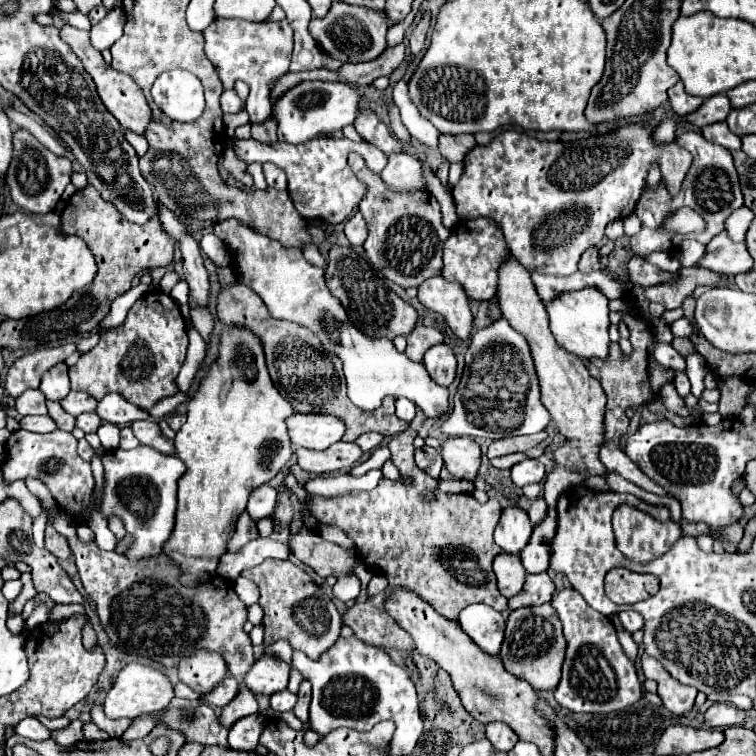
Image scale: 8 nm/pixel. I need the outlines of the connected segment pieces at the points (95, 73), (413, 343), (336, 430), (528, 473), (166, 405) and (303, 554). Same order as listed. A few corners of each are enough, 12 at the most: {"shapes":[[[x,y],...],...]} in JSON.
{"shapes":[[[62,26],[62,40],[94,78],[122,132],[144,136],[152,108],[128,74],[114,70],[88,32]],[[418,324],[408,334],[406,356],[422,362],[430,346],[442,342],[436,328]],[[292,414],[294,446],[326,450],[344,436],[334,414]],[[524,460],[512,466],[512,482],[526,486],[544,478],[544,464]],[[186,394],[160,398],[150,410],[150,420],[160,422],[174,412]],[[308,528],[288,540],[302,564],[322,578],[352,574],[354,550]]]}

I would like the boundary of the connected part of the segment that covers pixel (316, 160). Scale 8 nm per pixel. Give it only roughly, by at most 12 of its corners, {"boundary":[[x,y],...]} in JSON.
{"boundary":[[318,136],[298,144],[230,138],[246,164],[272,162],[306,220],[332,226],[365,187],[346,162],[374,172],[388,156],[364,140]]}

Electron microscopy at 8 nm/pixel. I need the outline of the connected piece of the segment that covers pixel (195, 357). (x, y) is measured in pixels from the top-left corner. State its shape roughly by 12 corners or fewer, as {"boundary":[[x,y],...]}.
{"boundary":[[194,326],[190,346],[176,378],[178,392],[186,392],[204,360],[206,342]]}

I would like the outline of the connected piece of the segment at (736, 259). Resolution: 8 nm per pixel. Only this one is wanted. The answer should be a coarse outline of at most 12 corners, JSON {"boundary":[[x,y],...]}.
{"boundary":[[722,232],[706,246],[698,266],[726,276],[752,270],[744,242]]}

